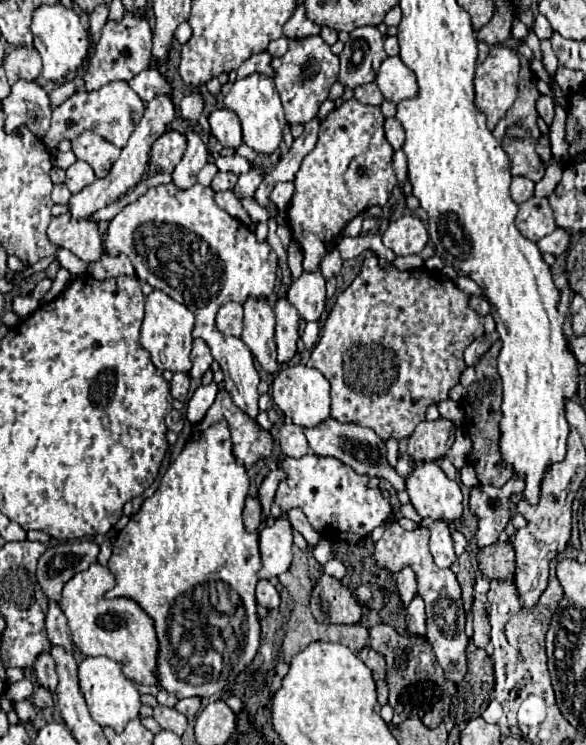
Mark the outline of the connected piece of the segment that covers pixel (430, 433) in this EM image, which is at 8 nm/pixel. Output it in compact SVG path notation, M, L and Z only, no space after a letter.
M438 418L434 422L424 420L416 426L414 434L408 438L408 456L414 462L434 462L442 460L454 442L454 424L450 420Z

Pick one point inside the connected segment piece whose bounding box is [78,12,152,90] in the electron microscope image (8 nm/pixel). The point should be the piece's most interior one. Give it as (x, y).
(124, 48)

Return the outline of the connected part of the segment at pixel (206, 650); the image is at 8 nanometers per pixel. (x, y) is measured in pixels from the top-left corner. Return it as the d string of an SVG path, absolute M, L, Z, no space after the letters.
M218 422L218 424L210 426L200 436L200 440L190 440L186 444L186 448L180 452L180 456L174 460L174 464L162 476L162 484L158 486L154 496L144 500L140 510L120 530L120 534L114 542L112 556L108 560L108 570L114 574L116 586L112 590L108 590L104 596L106 598L118 598L118 596L130 598L154 620L154 628L156 628L156 636L158 636L158 688L174 694L178 700L190 698L190 696L210 698L216 692L224 690L224 686L232 684L236 680L236 676L252 662L252 658L256 656L258 646L260 646L260 624L258 624L258 614L256 614L254 588L258 582L256 572L262 568L262 560L260 560L260 550L258 550L258 532L246 532L244 524L242 524L242 508L244 508L246 494L248 494L246 468L240 466L232 454L232 442L230 442L230 432L226 428L226 422Z

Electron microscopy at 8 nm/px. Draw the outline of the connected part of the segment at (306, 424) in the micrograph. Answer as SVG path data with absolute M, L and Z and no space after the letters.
M290 364L274 376L272 386L274 386L272 394L274 404L284 412L284 416L292 418L294 424L302 428L314 428L322 420L330 418L330 384L316 368L308 368L304 364L294 364L294 366Z

